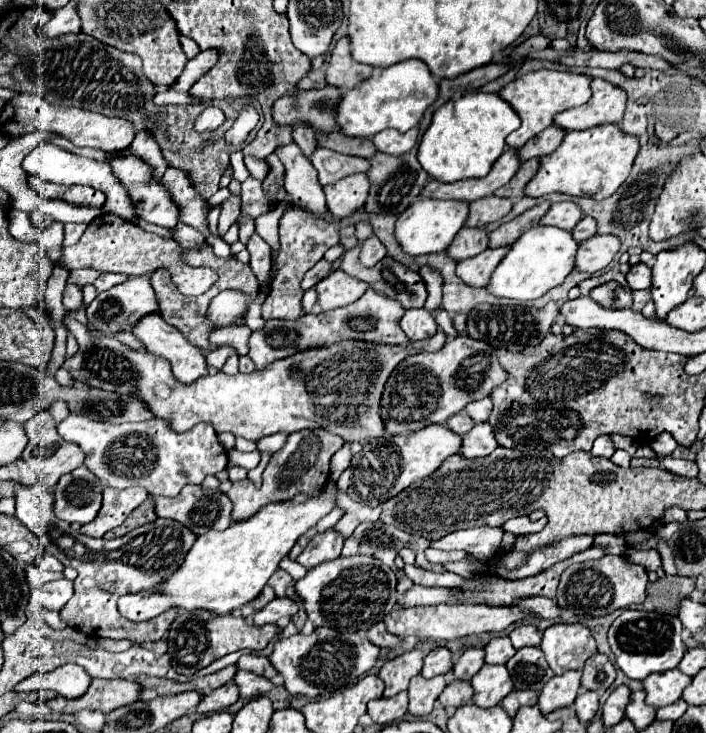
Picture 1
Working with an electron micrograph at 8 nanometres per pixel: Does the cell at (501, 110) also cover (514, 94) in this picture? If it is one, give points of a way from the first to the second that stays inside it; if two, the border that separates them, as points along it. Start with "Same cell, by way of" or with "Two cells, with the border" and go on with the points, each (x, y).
Two cells, with the border (499, 92), (500, 97), (512, 105), (514, 111), (518, 113), (521, 119), (520, 128), (516, 129), (506, 139), (507, 148)

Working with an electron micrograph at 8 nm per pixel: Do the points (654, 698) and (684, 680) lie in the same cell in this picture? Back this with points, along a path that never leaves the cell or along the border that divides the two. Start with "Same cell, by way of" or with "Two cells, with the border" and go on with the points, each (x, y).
Same cell, by way of (668, 689)

